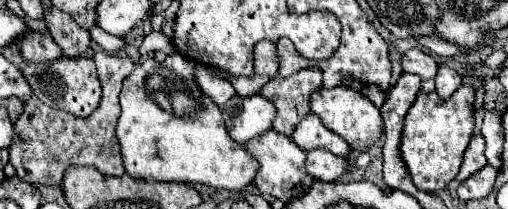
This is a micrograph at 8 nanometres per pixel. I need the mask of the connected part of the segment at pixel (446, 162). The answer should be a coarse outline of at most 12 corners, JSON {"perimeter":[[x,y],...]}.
{"perimeter":[[475,89],[419,93],[401,155],[421,191],[459,173]]}

